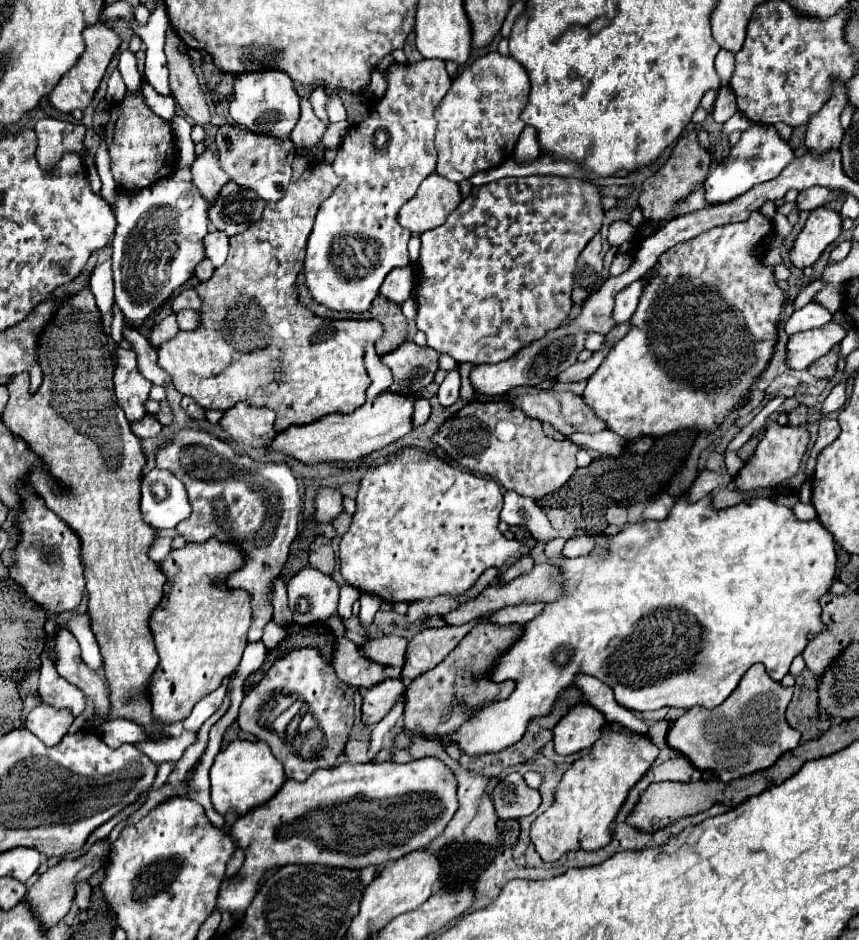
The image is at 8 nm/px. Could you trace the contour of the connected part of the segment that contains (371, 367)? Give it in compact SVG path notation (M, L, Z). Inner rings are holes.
M367 343L365 347L365 367L367 373L371 377L371 387L367 389L367 399L375 399L381 391L385 391L391 385L391 371L389 367L379 359L379 355L375 353L375 347Z

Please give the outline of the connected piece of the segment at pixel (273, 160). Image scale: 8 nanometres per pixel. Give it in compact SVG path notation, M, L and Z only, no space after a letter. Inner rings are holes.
M219 127L217 131L217 155L219 165L239 187L253 189L263 201L279 201L291 181L291 161L295 157L295 145L289 139L275 139L267 135L255 135L243 127Z

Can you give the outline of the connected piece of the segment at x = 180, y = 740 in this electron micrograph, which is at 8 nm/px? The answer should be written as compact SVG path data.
M183 731L181 737L173 737L173 739L165 739L165 741L143 741L137 743L137 747L149 757L155 759L155 763L163 763L163 761L171 761L173 765L181 759L183 751L193 745L197 741L197 733L193 731Z

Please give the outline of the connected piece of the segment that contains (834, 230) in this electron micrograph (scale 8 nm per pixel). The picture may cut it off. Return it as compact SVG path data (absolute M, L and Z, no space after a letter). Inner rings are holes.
M819 207L817 211L809 213L803 229L799 231L793 247L789 249L787 257L797 269L805 269L813 265L823 249L831 245L841 235L841 215L833 209Z

